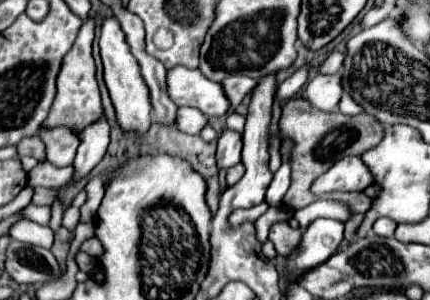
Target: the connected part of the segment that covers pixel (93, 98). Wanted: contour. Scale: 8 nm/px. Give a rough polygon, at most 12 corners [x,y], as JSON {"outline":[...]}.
{"outline":[[88,18],[58,74],[44,126],[80,132],[104,114]]}

